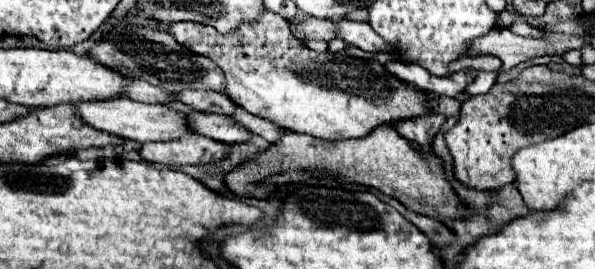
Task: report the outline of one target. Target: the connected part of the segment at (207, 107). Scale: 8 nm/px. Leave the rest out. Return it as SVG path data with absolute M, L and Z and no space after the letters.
M182 91L174 93L174 99L196 109L196 111L206 111L206 113L222 113L222 115L232 115L236 105L218 91Z

